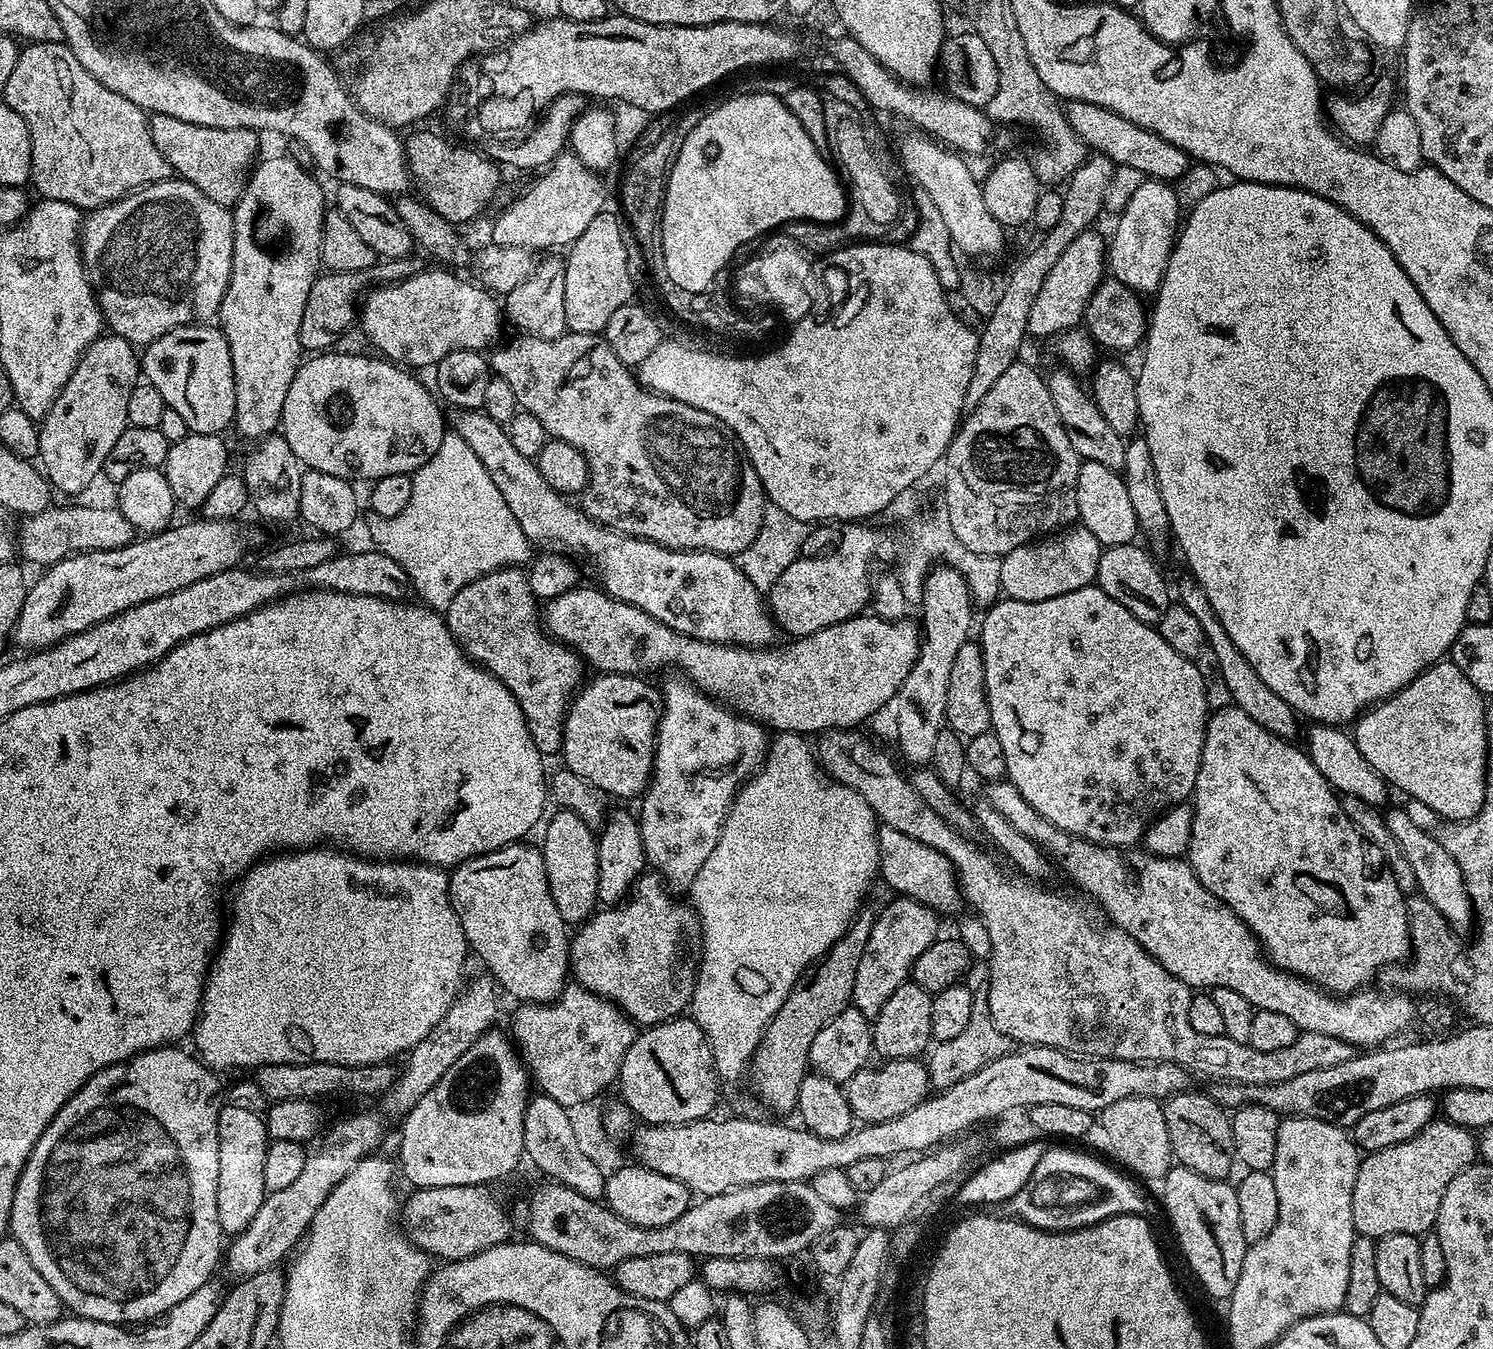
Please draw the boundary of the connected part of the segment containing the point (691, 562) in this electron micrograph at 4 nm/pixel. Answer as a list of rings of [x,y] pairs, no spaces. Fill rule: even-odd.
[[[464,410],[457,416],[460,417],[454,424],[455,432],[470,446],[470,450],[474,450],[474,454],[478,454],[478,462],[482,462],[482,466],[486,466],[494,478],[494,486],[498,486],[506,506],[510,506],[514,518],[518,518],[518,526],[522,526],[522,534],[526,534],[529,544],[540,550],[559,552],[569,558],[585,556],[592,563],[603,591],[616,600],[638,606],[638,610],[650,614],[650,618],[658,618],[658,622],[670,626],[683,636],[711,644],[739,644],[741,648],[762,648],[777,643],[778,625],[766,607],[765,597],[739,569],[735,559],[720,556],[716,552],[664,548],[660,544],[639,540],[637,536],[626,536],[596,523],[584,513],[583,507],[576,505],[575,508],[571,499],[553,490],[550,482],[542,478],[535,459],[520,453],[514,442],[510,442],[505,425],[494,422],[494,418],[482,410]]]

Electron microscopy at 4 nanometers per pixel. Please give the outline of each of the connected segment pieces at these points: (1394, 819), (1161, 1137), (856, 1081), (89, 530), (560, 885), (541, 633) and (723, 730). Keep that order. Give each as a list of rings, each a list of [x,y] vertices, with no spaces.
[[[1389,807],[1384,812],[1384,821],[1394,834],[1402,854],[1406,854],[1406,862],[1410,862],[1410,870],[1414,870],[1416,887],[1419,895],[1430,902],[1446,918],[1446,922],[1457,934],[1471,933],[1474,928],[1474,913],[1472,899],[1466,890],[1466,882],[1458,862],[1443,843],[1439,844],[1410,813],[1404,808]]]
[[[1130,1096],[1110,1102],[1098,1113],[1098,1127],[1106,1137],[1112,1152],[1125,1164],[1129,1173],[1141,1176],[1144,1180],[1159,1181],[1173,1167],[1174,1157],[1170,1146],[1170,1134],[1166,1130],[1164,1105],[1152,1096]]]
[[[919,1059],[884,1060],[881,1065],[881,1068],[866,1066],[858,1070],[858,1074],[854,1074],[854,1078],[850,1078],[846,1085],[850,1110],[861,1125],[898,1118],[898,1114],[914,1110],[914,1106],[921,1104],[929,1095],[928,1069]]]
[[[76,504],[73,508],[56,507],[49,506],[39,516],[25,516],[19,521],[18,552],[32,564],[51,566],[78,552],[118,550],[134,539],[132,524],[126,522],[119,507],[91,508],[88,504]]]
[[[556,810],[552,821],[545,823],[544,865],[548,889],[554,898],[554,906],[562,914],[564,923],[569,926],[579,926],[597,911],[598,901],[598,850],[596,849],[597,833],[593,825],[588,824],[578,814],[567,810]]]
[[[519,567],[499,568],[462,586],[462,590],[454,594],[454,602],[450,602],[446,610],[446,619],[450,634],[460,643],[460,649],[480,667],[497,676],[506,690],[514,694],[526,718],[530,738],[534,738],[534,746],[541,757],[549,758],[555,752],[557,755],[564,747],[564,718],[568,715],[568,706],[572,703],[573,696],[585,679],[586,664],[579,652],[552,639],[542,627],[542,612],[525,573]]]
[[[672,674],[669,676],[672,677],[665,682],[664,688],[662,687],[662,711],[660,713],[660,724],[656,727],[656,757],[652,763],[652,779],[648,781],[648,786],[645,788],[643,797],[639,801],[639,804],[641,804],[640,812],[638,811],[638,819],[640,821],[640,833],[642,834],[647,863],[655,871],[659,872],[669,885],[684,884],[684,886],[691,886],[698,874],[698,870],[702,870],[702,862],[706,862],[706,858],[710,858],[710,854],[718,842],[720,832],[724,829],[724,819],[728,817],[728,809],[732,806],[732,799],[739,792],[740,787],[751,776],[759,772],[760,765],[763,764],[768,756],[770,736],[767,736],[769,733],[766,731],[765,725],[748,719],[747,716],[733,710],[731,707],[725,706],[721,701],[709,696],[708,693],[701,692],[687,676],[683,674]]]

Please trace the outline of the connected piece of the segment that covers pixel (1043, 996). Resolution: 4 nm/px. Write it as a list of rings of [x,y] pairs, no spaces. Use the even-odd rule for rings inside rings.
[[[829,728],[827,732],[819,733],[818,739],[815,741],[814,748],[818,753],[819,763],[822,765],[825,773],[838,784],[845,784],[847,788],[853,788],[858,794],[862,794],[862,798],[866,798],[866,802],[870,802],[870,810],[874,810],[877,821],[881,825],[893,828],[894,830],[902,830],[902,834],[913,836],[918,842],[922,842],[926,846],[930,846],[934,850],[942,853],[948,861],[956,868],[956,875],[960,882],[960,889],[963,897],[973,904],[975,915],[983,920],[986,930],[990,930],[990,942],[992,943],[992,954],[987,961],[988,969],[988,1009],[992,1015],[994,1026],[998,1026],[998,1030],[1002,1030],[1002,1034],[1008,1036],[1009,1041],[1015,1042],[1020,1046],[1031,1046],[1034,1044],[1045,1044],[1051,1048],[1057,1048],[1063,1052],[1073,1053],[1081,1058],[1099,1058],[1102,1060],[1161,1060],[1162,1062],[1174,1062],[1181,1064],[1187,1068],[1189,1073],[1200,1076],[1209,1076],[1209,1081],[1219,1082],[1221,1080],[1229,1080],[1230,1082],[1238,1082],[1239,1084],[1277,1084],[1278,1082],[1286,1082],[1290,1078],[1298,1078],[1298,1074],[1306,1074],[1309,1070],[1322,1070],[1326,1066],[1342,1066],[1342,1062],[1350,1062],[1354,1055],[1354,1045],[1346,1042],[1342,1038],[1336,1038],[1330,1034],[1318,1034],[1317,1032],[1301,1032],[1298,1038],[1294,1038],[1294,1042],[1290,1042],[1290,1046],[1282,1046],[1282,1050],[1258,1050],[1252,1044],[1243,1044],[1242,1042],[1234,1042],[1229,1036],[1211,1036],[1210,1034],[1198,1034],[1198,1030],[1194,1030],[1194,1026],[1190,1026],[1188,1021],[1188,1001],[1190,999],[1190,989],[1187,984],[1181,984],[1176,980],[1174,974],[1170,974],[1170,970],[1166,970],[1157,962],[1150,953],[1144,949],[1130,934],[1126,934],[1126,930],[1116,927],[1115,924],[1109,922],[1104,914],[1104,909],[1099,904],[1091,899],[1085,898],[1083,895],[1075,894],[1076,896],[1067,896],[1064,892],[1051,892],[1048,886],[1041,886],[1037,881],[1029,879],[1023,874],[1015,874],[1011,876],[990,853],[984,852],[984,848],[980,844],[975,844],[971,839],[971,835],[959,832],[957,828],[951,828],[941,816],[936,814],[922,798],[922,794],[918,794],[918,790],[912,788],[911,779],[907,775],[904,776],[896,769],[896,764],[875,744],[872,740],[867,740],[860,733],[860,730],[850,728]]]

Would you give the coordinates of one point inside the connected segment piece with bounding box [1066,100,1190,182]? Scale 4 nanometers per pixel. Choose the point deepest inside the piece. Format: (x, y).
(1101, 131)

